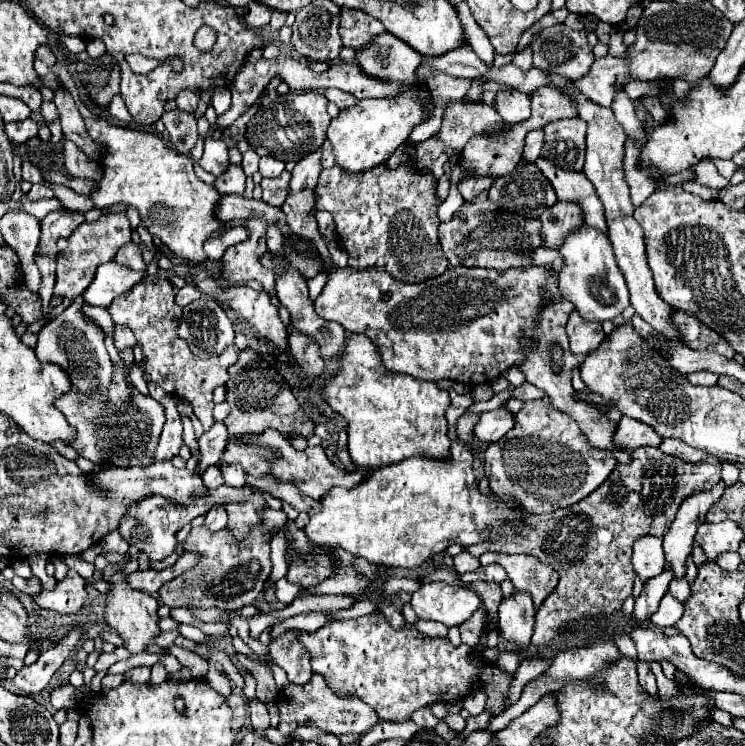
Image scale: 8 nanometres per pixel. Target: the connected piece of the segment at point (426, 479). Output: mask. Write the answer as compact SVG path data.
M452 442L450 458L432 460L432 458L408 458L394 466L384 466L372 470L372 474L352 490L334 488L322 498L322 512L310 514L306 526L306 536L318 546L338 546L358 558L368 560L376 566L390 568L416 568L422 566L430 556L444 552L450 544L470 546L484 542L482 532L490 528L490 542L500 540L502 536L518 536L526 526L526 514L520 506L498 498L496 494L486 496L480 492L478 482L472 472L472 450L466 444Z

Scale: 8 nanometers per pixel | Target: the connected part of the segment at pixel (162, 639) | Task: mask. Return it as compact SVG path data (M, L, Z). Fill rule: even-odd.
M170 630L170 632L160 632L156 638L154 638L154 644L160 646L160 648L166 648L166 646L172 646L174 644L174 638L178 638L178 630Z

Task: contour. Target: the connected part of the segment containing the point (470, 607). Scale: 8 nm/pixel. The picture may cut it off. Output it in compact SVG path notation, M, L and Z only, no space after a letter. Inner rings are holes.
M428 582L412 594L410 604L418 618L442 622L444 626L460 626L460 622L466 622L476 612L480 598L464 586Z

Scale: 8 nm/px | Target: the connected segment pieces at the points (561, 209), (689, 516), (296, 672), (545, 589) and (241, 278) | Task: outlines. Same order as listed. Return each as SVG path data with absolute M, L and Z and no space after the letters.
M558 200L552 208L544 210L542 220L542 236L546 240L546 248L558 250L562 240L582 224L582 210L574 206L574 202Z
M724 482L716 484L712 490L702 490L698 494L690 494L686 502L678 508L678 514L670 526L670 530L664 534L664 552L666 552L666 564L672 566L676 578L686 574L684 560L690 556L690 548L694 542L694 534L698 526L704 522L710 506L714 506L720 496L724 494Z
M288 630L282 636L274 638L270 642L270 656L274 658L274 664L286 670L290 682L306 684L312 678L310 654L306 654L306 648L302 642L298 642L296 630Z
M486 552L480 556L480 564L500 564L512 580L514 588L528 592L536 606L540 606L558 584L558 574L554 572L554 568L542 564L538 558L528 554L510 556L500 552Z
M248 218L246 228L250 230L250 238L224 252L220 260L220 278L230 280L234 286L258 280L278 306L280 300L274 296L274 272L266 270L260 262L262 254L266 254L266 222L262 218Z

